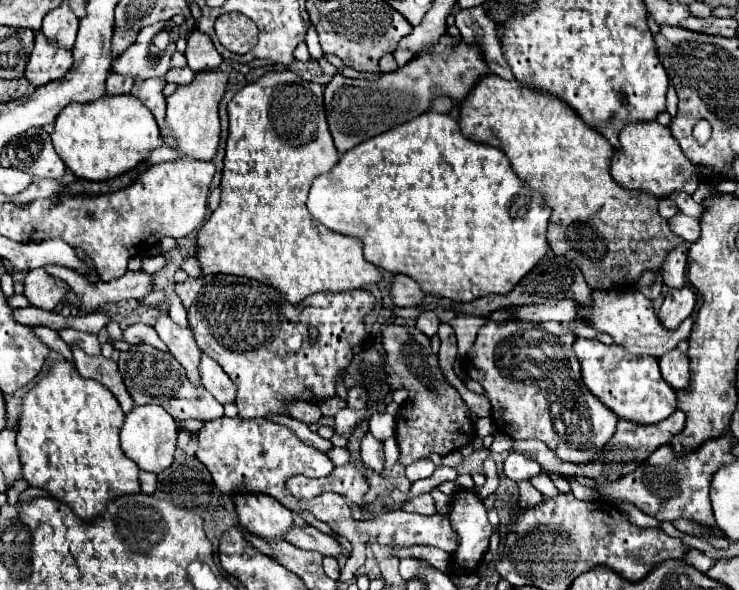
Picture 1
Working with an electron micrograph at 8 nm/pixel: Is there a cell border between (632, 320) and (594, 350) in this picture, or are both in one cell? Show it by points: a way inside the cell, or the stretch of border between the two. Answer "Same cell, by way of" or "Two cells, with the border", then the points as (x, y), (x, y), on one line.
Two cells, with the border (614, 343), (621, 345), (624, 349), (626, 349), (626, 351), (630, 355), (651, 355), (652, 357), (659, 358)

